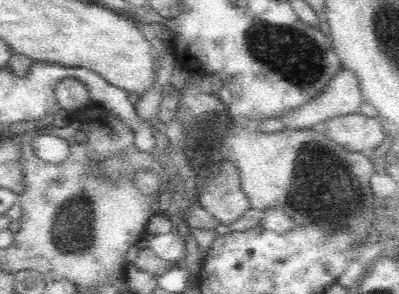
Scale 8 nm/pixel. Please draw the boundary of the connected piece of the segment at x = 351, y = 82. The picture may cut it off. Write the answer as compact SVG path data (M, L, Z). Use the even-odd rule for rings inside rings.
M338 70L334 80L330 80L316 98L310 98L310 102L296 110L284 112L280 120L286 128L306 130L322 126L330 118L338 118L342 114L358 114L362 104L364 96L360 92L358 78L350 70Z

